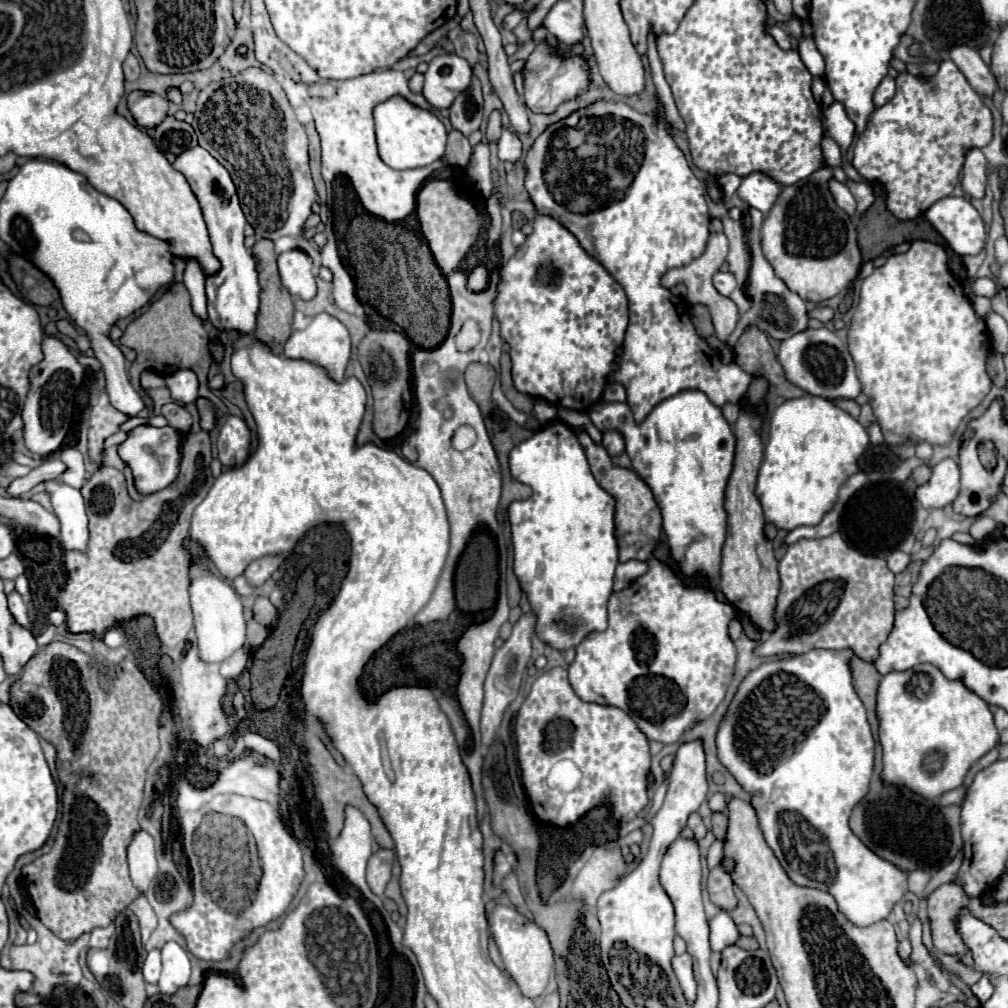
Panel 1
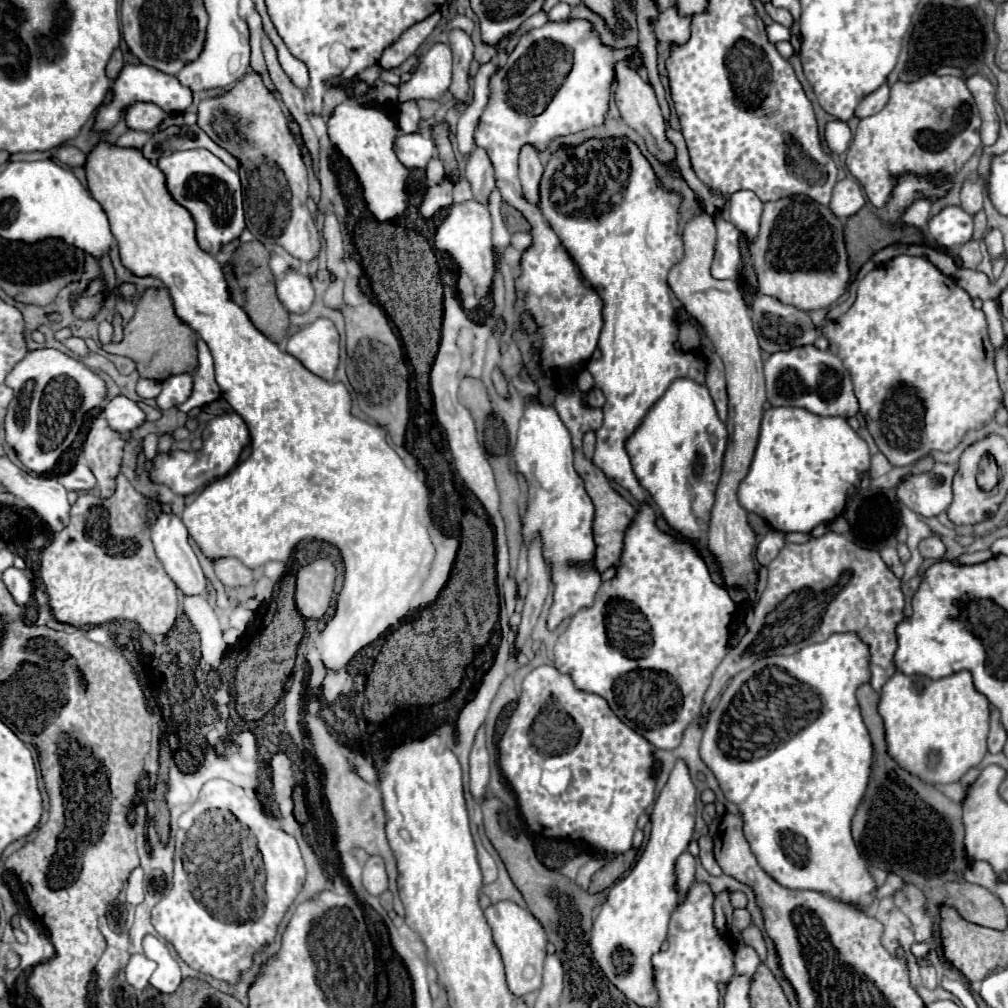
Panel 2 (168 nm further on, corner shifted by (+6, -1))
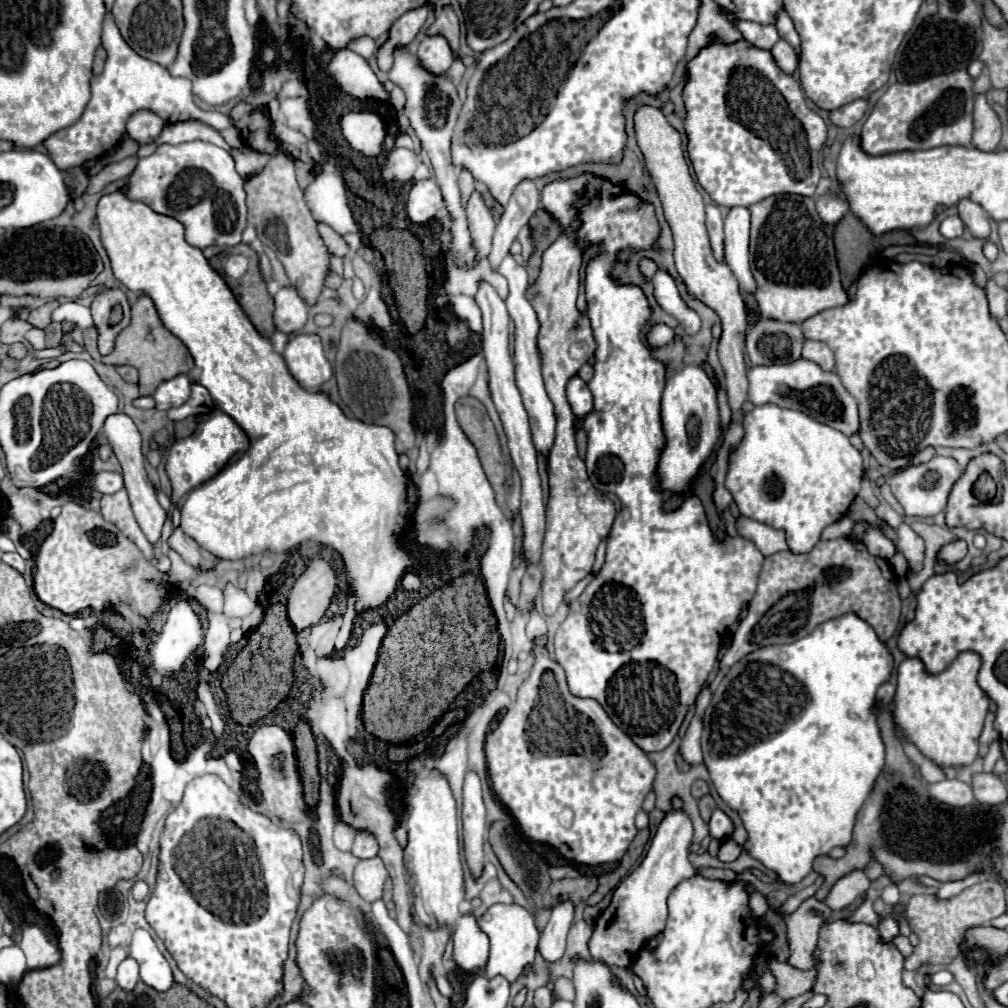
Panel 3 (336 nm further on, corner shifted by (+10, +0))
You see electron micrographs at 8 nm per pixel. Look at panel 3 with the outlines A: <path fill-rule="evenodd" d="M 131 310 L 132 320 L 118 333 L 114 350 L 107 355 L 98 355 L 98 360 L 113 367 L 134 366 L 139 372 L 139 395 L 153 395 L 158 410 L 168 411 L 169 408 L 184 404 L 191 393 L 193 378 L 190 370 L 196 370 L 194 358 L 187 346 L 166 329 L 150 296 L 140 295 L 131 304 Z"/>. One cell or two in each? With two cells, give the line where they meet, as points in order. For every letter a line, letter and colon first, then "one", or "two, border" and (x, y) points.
A: two, border (189, 375), (179, 373), (164, 380), (153, 391), (153, 394)

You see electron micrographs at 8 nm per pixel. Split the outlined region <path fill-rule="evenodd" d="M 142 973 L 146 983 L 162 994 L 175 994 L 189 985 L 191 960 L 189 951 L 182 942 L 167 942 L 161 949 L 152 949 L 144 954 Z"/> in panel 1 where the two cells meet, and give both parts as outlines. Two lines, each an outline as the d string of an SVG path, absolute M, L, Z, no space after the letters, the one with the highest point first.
M167 942L161 948L161 976L156 985L157 992L175 994L180 988L189 985L191 979L191 960L189 951L182 942Z
M152 949L144 954L142 962L142 973L146 983L150 983L152 987L156 987L159 976L161 976L162 962L161 949Z

